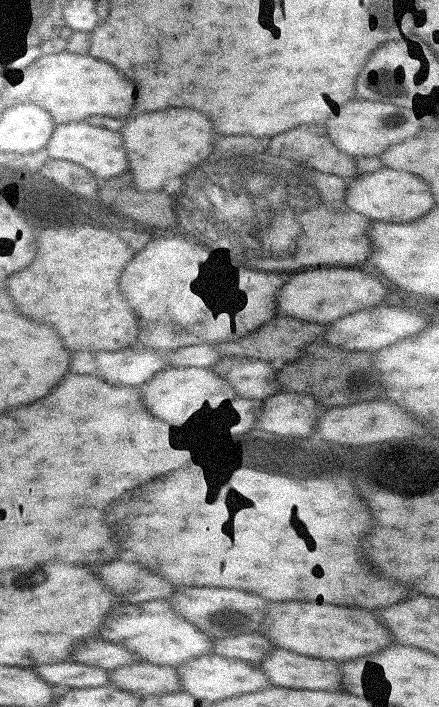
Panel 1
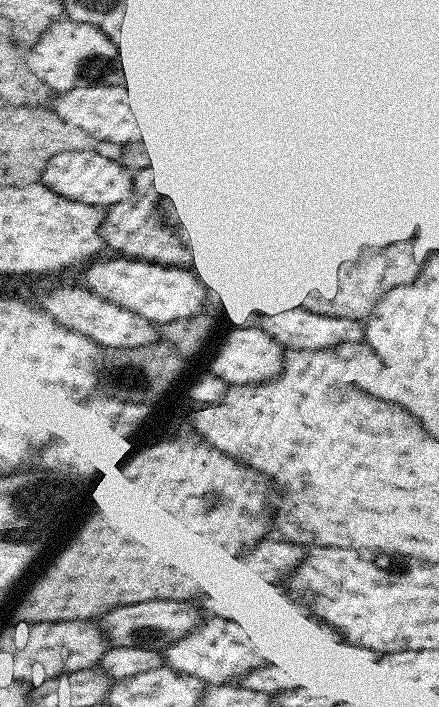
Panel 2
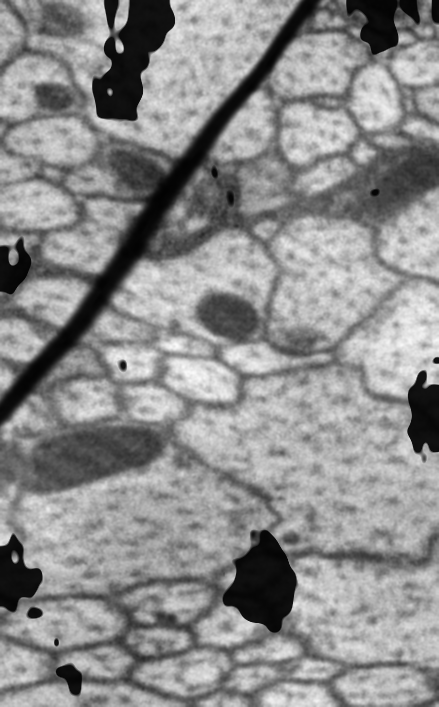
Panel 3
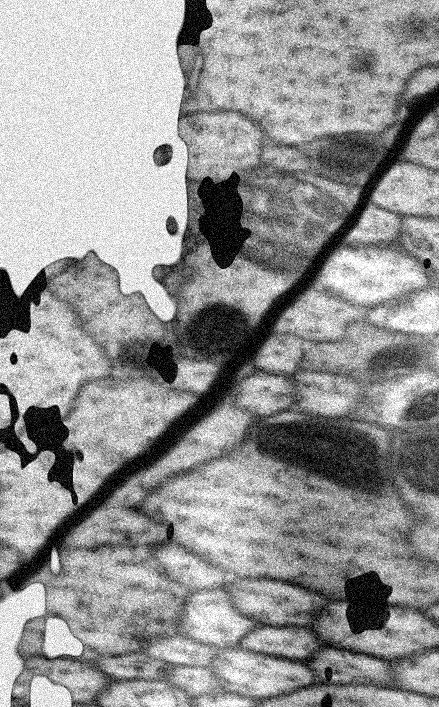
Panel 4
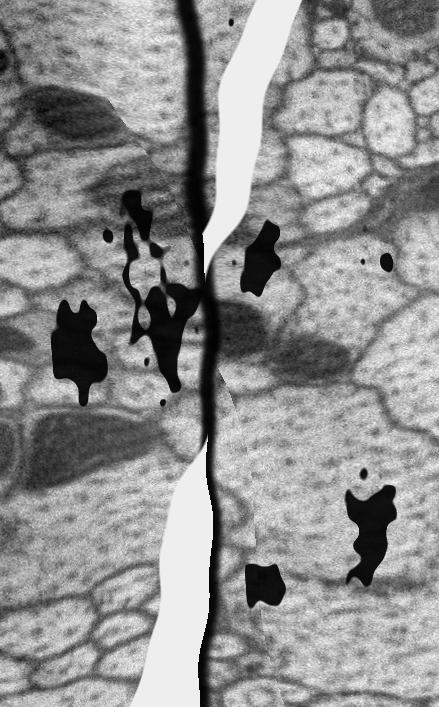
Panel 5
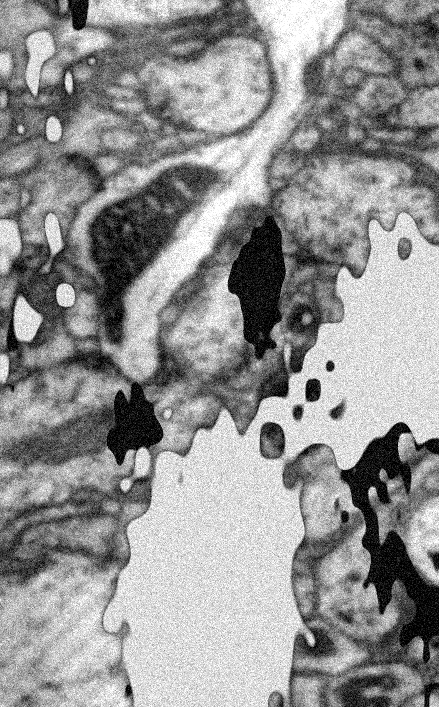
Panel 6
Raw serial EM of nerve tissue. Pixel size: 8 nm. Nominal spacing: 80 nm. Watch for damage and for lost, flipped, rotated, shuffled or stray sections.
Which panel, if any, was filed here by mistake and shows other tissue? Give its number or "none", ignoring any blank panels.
6

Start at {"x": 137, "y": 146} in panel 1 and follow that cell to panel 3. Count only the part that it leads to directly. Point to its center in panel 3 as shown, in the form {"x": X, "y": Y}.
{"x": 235, "y": 124}

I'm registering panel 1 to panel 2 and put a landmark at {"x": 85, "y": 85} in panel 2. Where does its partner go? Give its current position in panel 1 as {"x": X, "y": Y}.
{"x": 401, "y": 104}

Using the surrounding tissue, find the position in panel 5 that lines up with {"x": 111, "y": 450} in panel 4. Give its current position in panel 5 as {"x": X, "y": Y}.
{"x": 345, "y": 454}

